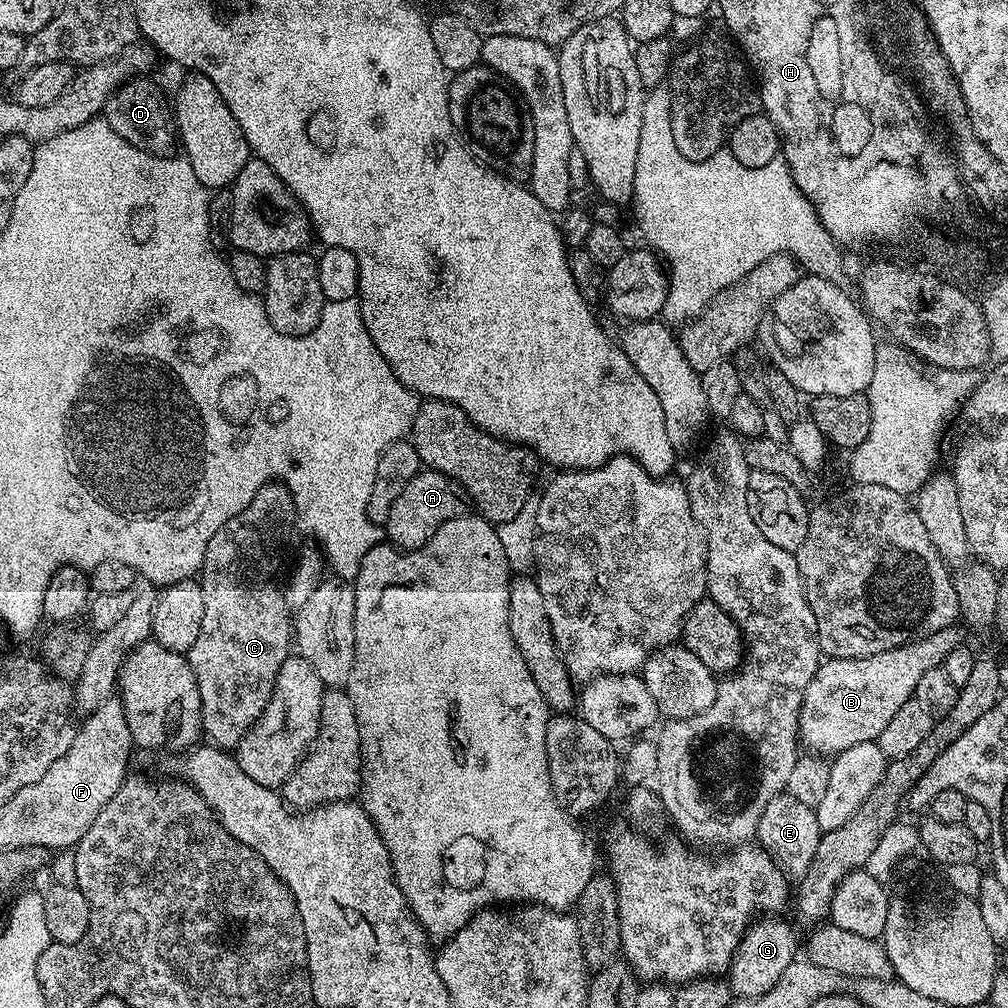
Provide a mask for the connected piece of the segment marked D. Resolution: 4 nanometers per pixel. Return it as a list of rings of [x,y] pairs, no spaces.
[[[129,78],[116,93],[104,103],[102,119],[126,142],[136,148],[142,148],[153,154],[168,154],[173,151],[172,143],[178,140],[173,113],[170,111],[170,100],[155,84],[152,78]]]

